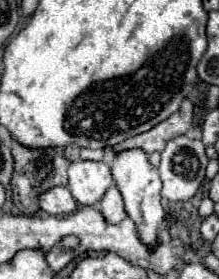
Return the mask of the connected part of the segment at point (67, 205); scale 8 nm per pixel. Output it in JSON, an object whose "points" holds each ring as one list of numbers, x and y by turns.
{"points":[[51,187,49,191,39,193,37,199,39,199,39,207,53,217,69,215,77,207,77,203,67,187]]}

